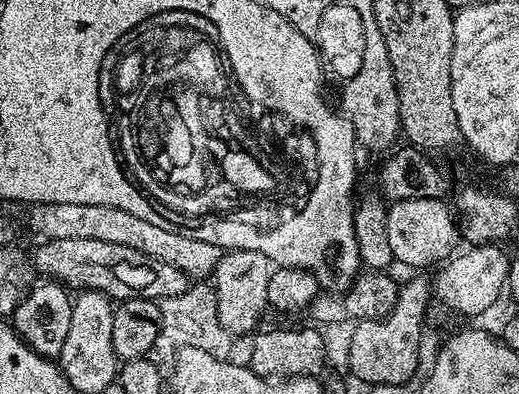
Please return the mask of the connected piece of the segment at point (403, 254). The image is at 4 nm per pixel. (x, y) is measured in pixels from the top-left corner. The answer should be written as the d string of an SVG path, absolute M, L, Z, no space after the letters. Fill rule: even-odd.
M428 197L395 201L388 206L387 239L391 243L394 262L402 261L403 264L417 269L413 271L421 271L424 265L433 265L436 261L444 262L458 248L458 218L454 210L445 204L444 200Z

